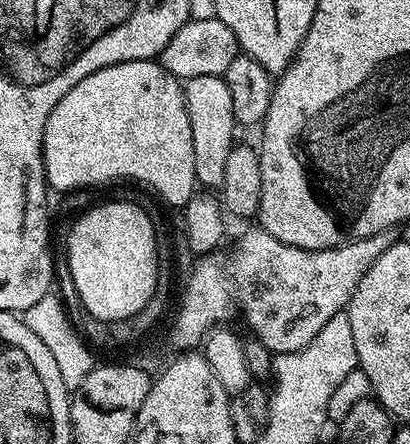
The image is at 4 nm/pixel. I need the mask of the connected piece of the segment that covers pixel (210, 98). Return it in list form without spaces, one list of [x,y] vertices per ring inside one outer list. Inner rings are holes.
[[[222,76],[193,77],[184,82],[183,102],[189,114],[190,133],[193,135],[195,180],[200,186],[222,186],[226,158],[235,146],[233,135],[237,130],[232,98]]]

